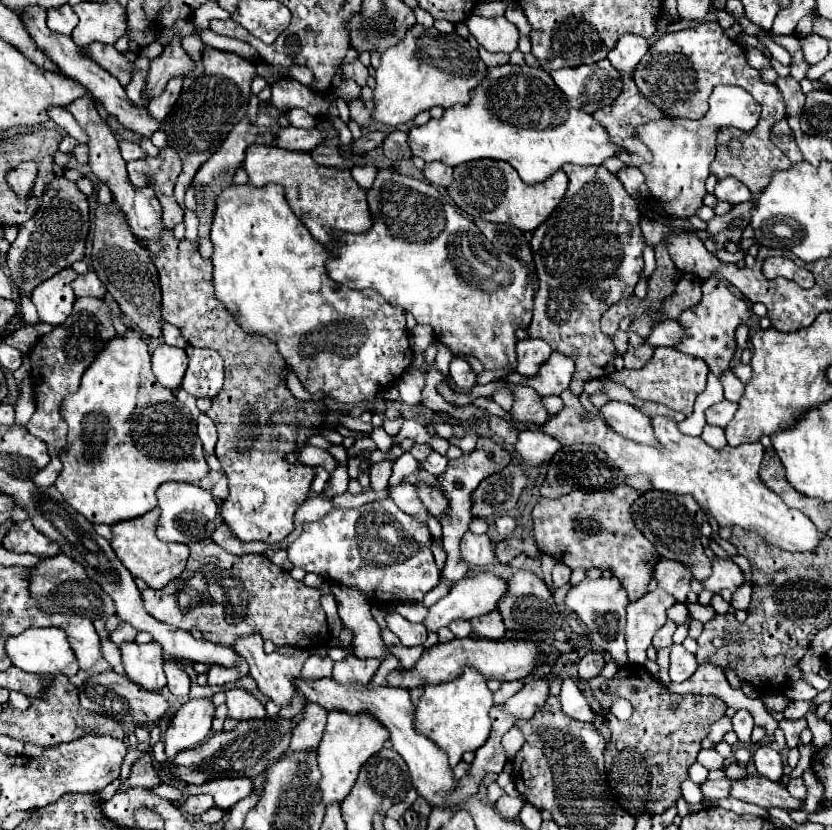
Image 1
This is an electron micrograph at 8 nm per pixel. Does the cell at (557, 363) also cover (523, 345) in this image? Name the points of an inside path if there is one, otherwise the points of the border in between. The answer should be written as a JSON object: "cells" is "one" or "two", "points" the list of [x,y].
{"cells":"two","points":[[516,371],[522,376],[534,376],[534,374],[538,373],[540,364],[546,362],[553,351]]}

